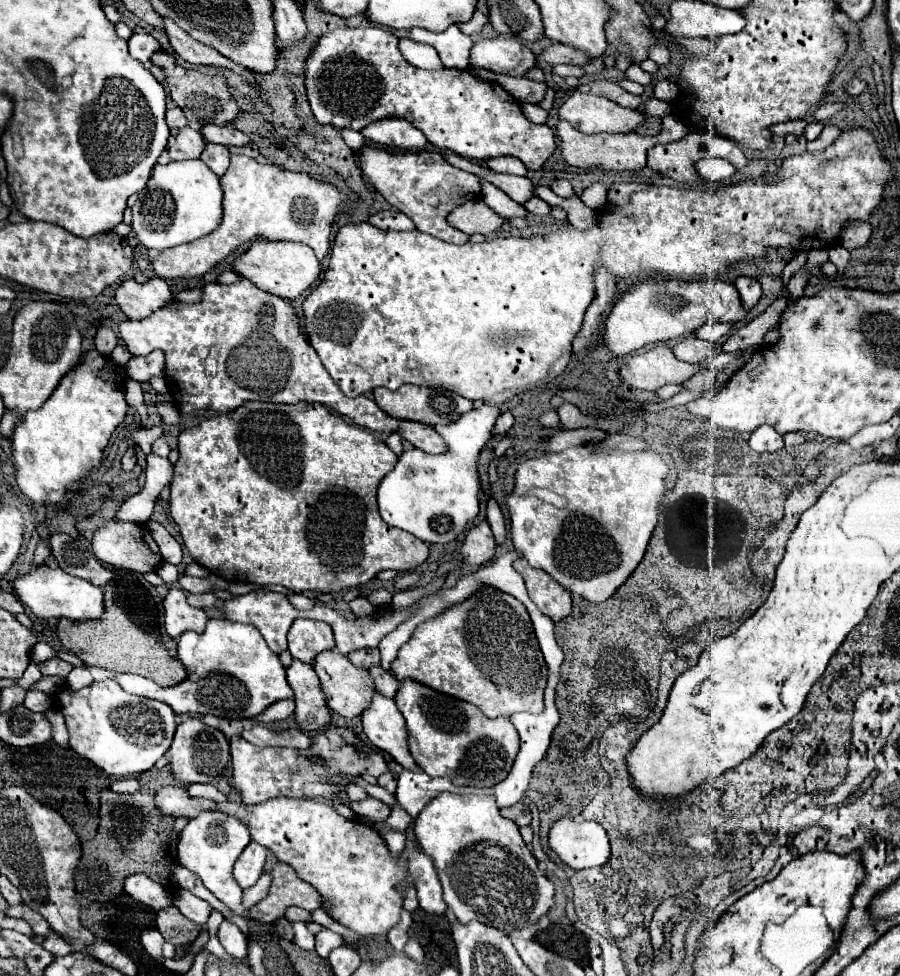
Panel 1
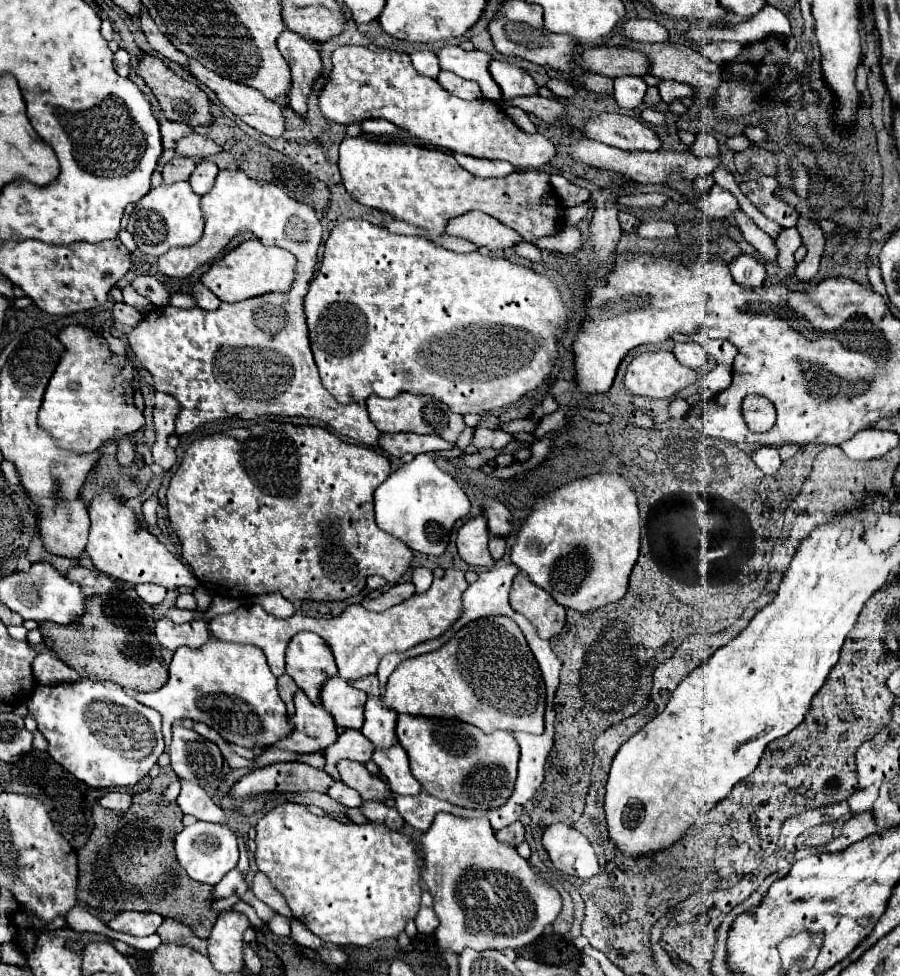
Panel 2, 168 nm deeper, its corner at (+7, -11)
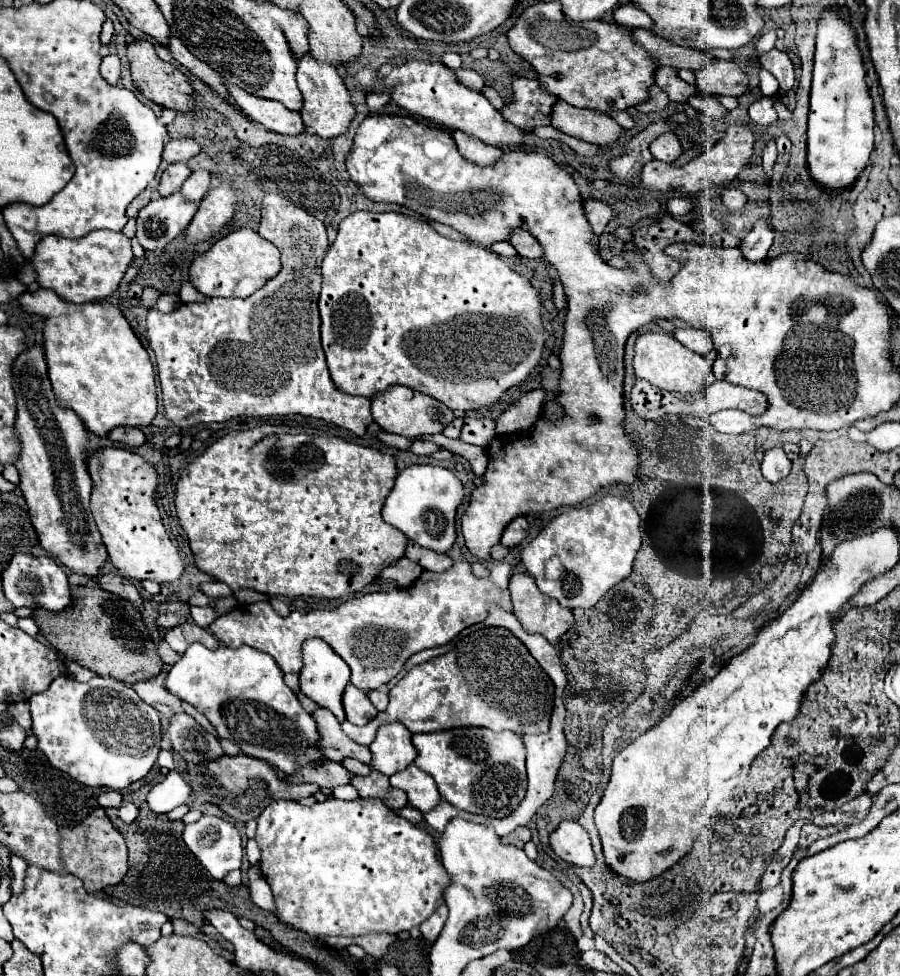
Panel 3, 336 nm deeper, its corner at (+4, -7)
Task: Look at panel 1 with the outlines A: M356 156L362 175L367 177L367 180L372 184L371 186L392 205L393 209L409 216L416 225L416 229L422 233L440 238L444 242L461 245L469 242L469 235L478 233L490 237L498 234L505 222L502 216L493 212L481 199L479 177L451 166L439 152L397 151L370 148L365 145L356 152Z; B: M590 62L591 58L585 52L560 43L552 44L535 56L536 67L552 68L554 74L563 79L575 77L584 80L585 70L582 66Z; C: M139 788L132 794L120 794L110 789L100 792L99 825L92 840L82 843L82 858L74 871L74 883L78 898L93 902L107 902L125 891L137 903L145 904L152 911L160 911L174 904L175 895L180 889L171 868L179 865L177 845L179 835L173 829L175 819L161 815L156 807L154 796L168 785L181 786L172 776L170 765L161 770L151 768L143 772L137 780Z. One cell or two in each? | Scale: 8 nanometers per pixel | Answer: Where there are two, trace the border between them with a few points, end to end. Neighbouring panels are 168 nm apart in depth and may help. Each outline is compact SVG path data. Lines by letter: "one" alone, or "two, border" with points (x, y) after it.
A: two, border (480, 199), (469, 199), (458, 205), (446, 217), (449, 223), (468, 235)
B: two, border (581, 67), (570, 63), (559, 63), (552, 68)
C: two, border (125, 890), (124, 881), (131, 874), (144, 873), (174, 895)

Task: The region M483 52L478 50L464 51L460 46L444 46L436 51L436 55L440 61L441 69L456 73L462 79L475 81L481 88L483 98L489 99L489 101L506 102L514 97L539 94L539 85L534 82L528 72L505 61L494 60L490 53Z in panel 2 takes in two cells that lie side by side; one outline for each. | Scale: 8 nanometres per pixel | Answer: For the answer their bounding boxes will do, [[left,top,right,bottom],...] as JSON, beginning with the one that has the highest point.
[[436,46,502,102],[489,60,539,102]]

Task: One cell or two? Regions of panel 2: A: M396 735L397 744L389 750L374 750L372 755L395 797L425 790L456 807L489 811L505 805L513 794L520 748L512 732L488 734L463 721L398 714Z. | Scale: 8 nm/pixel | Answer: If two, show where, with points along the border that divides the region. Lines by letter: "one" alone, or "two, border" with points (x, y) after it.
A: two, border (397, 742), (406, 753), (410, 772), (422, 789)

